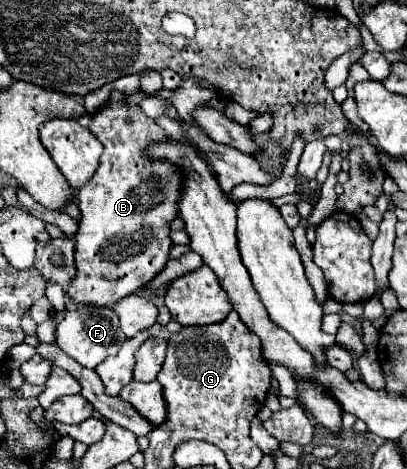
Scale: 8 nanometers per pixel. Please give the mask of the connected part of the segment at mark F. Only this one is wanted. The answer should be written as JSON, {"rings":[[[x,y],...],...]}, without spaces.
{"rings":[[[67,304],[65,320],[57,326],[57,346],[63,348],[69,356],[73,356],[85,368],[97,368],[105,358],[115,356],[127,336],[119,326],[119,318],[113,310],[87,310],[85,306]]]}

